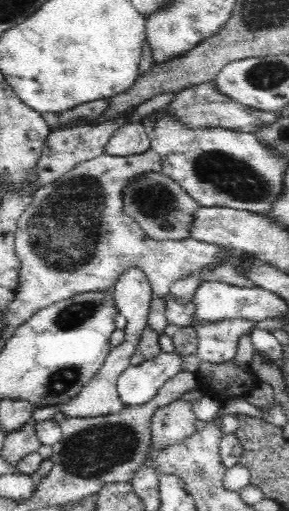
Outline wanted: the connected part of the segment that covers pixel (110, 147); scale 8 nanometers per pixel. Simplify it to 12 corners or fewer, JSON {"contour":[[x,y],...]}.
{"contour":[[142,123],[123,124],[104,154],[144,153],[151,140]]}

